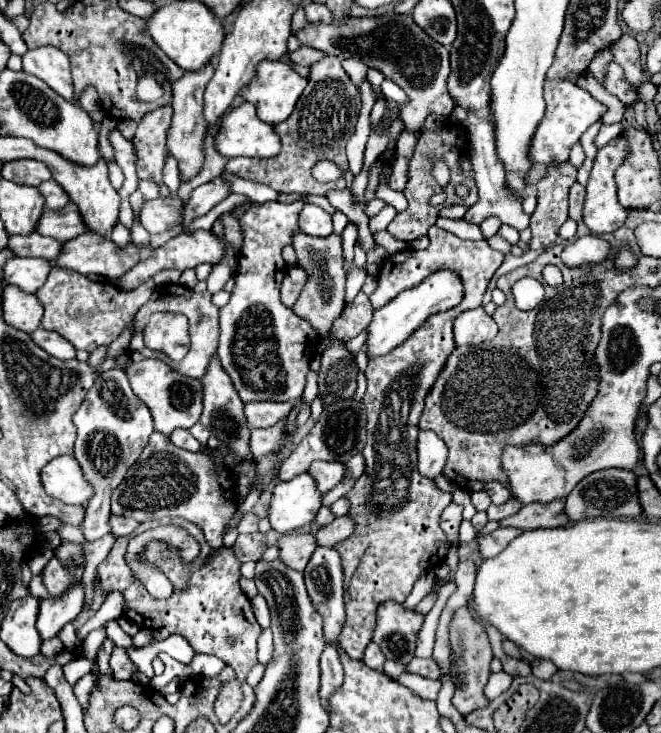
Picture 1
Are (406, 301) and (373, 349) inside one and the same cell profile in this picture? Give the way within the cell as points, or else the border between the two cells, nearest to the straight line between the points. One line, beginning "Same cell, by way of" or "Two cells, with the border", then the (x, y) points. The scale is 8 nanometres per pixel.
Same cell, by way of (376, 344)

